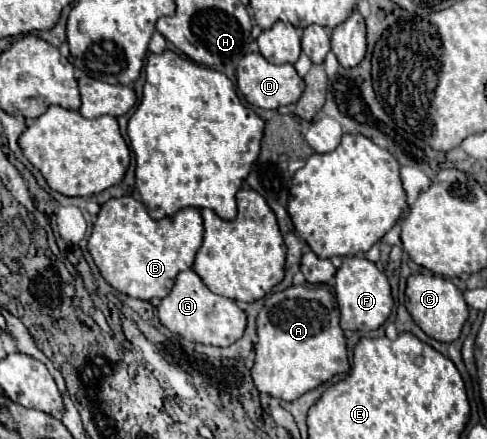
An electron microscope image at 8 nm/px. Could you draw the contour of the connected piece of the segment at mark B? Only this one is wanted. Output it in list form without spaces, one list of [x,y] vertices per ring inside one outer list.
[[[129,195],[109,199],[105,205],[101,205],[87,247],[95,265],[111,287],[123,295],[151,301],[167,297],[177,275],[193,267],[204,233],[199,209],[187,207],[171,217],[153,221],[145,205]]]

